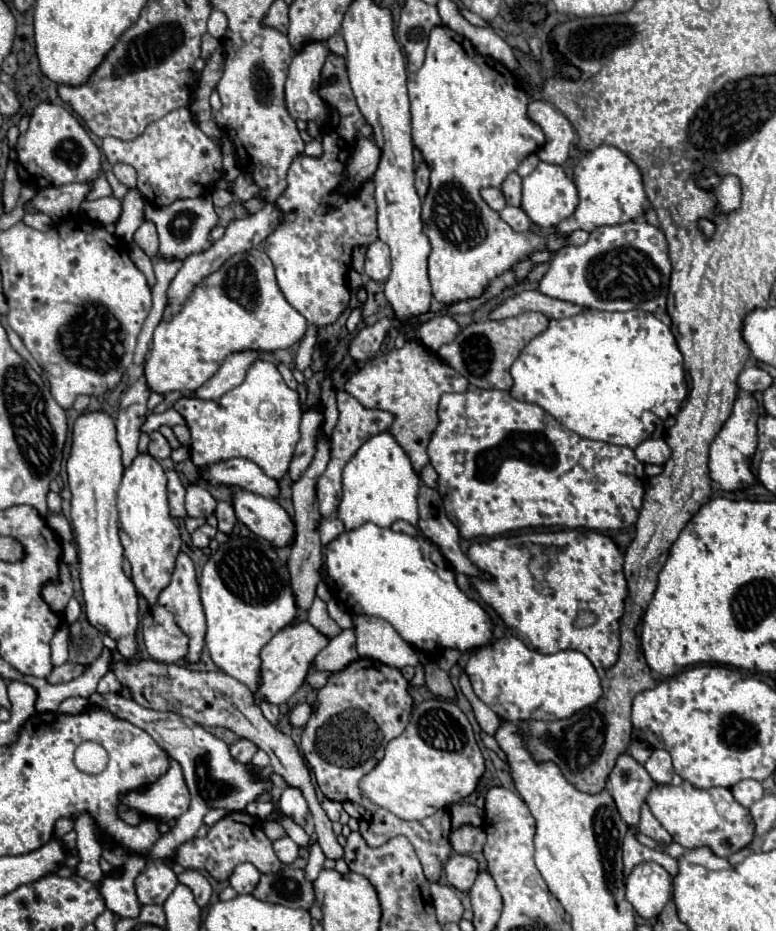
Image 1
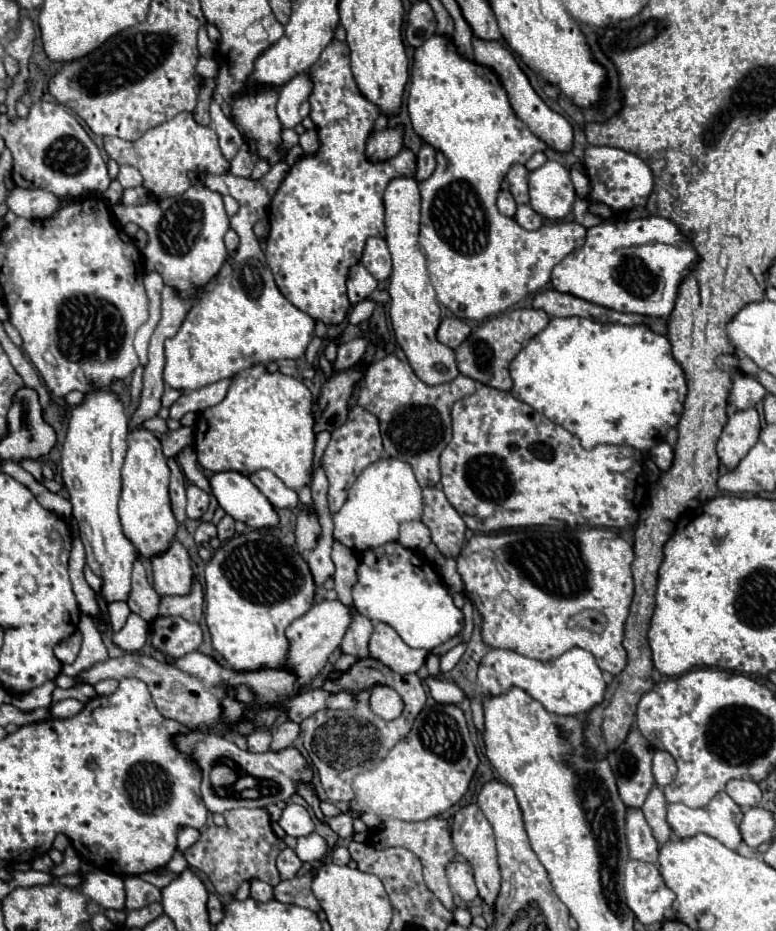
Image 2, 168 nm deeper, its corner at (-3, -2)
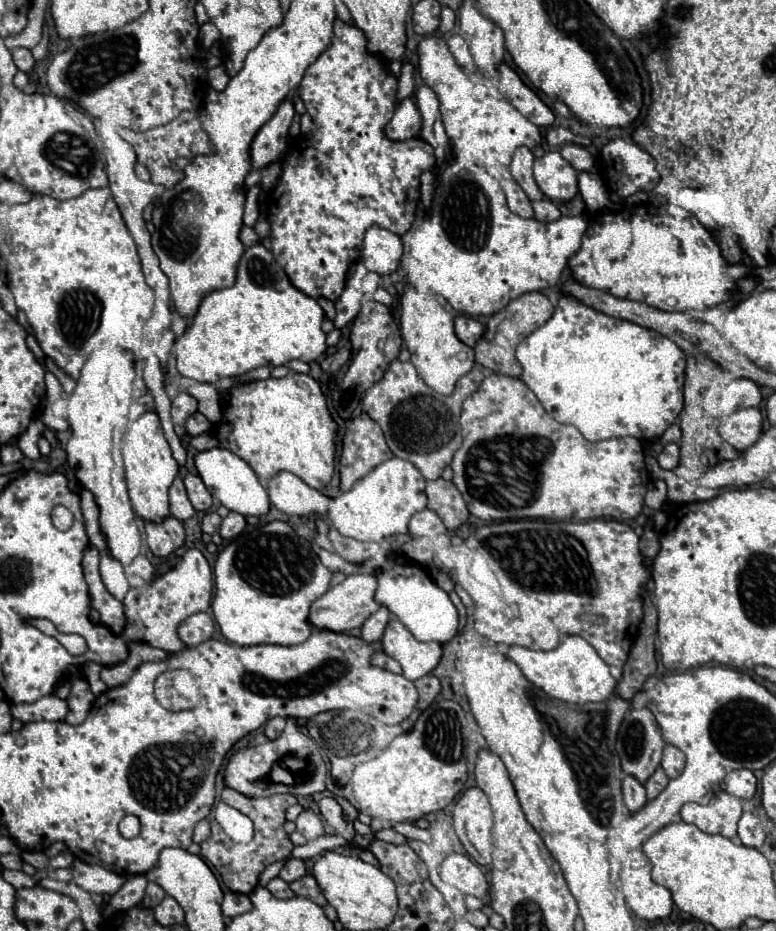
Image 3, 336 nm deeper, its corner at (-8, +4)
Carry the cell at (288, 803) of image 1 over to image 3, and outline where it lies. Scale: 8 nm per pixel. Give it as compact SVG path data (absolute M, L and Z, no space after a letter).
M304 809L304 811L296 817L294 823L296 823L298 831L300 831L306 839L316 839L316 837L324 835L322 821L320 821L320 817L318 817L312 809Z

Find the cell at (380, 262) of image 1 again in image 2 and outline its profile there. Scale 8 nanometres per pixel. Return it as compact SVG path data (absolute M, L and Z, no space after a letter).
M369 237L367 243L365 243L361 263L377 281L389 279L389 275L391 275L391 255L389 255L385 239Z

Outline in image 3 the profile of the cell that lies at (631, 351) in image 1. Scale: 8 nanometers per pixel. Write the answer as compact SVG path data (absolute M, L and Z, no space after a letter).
M560 297L550 321L518 345L516 359L522 365L522 381L534 391L546 413L558 423L574 425L588 441L626 435L644 441L656 439L668 423L672 425L678 419L684 407L686 353L674 341L636 323L598 313L572 297Z

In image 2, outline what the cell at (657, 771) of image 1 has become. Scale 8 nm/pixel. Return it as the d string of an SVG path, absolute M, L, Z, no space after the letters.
M655 751L655 757L653 757L653 775L655 775L655 781L659 787L665 787L673 781L677 773L677 765L675 765L675 759L667 753L667 751Z

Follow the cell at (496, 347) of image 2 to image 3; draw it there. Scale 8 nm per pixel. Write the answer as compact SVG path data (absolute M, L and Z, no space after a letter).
M528 293L528 295L522 295L520 299L514 299L512 303L508 303L508 307L504 307L502 311L494 313L488 319L486 333L478 339L478 343L474 347L476 363L486 367L486 369L492 369L494 373L500 373L500 375L520 377L522 367L518 365L518 361L514 357L514 351L516 351L520 339L528 337L534 329L538 329L540 325L544 325L552 317L552 311L554 311L552 303L542 293Z

